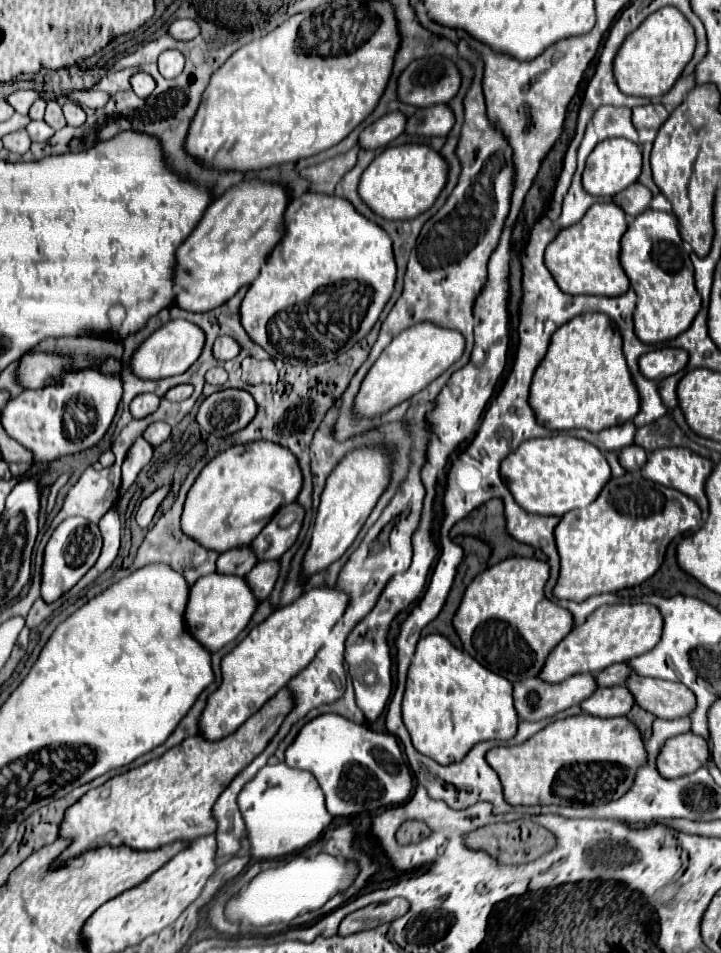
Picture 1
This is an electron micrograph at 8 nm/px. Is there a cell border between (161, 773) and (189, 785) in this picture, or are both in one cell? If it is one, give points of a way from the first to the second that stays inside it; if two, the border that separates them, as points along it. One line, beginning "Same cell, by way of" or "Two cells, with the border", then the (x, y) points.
Same cell, by way of (175, 776)

